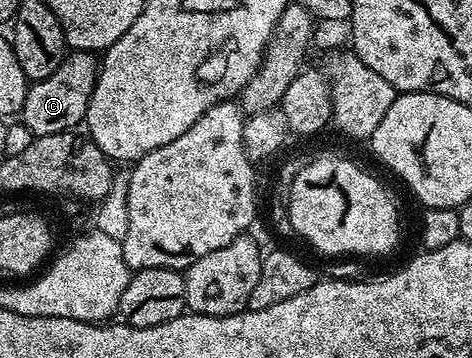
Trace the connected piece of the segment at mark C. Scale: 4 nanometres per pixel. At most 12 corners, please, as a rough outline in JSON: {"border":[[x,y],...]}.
{"border":[[67,55],[27,87],[21,124],[34,137],[85,121],[99,67]]}

